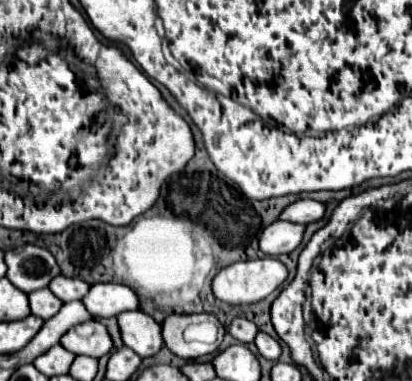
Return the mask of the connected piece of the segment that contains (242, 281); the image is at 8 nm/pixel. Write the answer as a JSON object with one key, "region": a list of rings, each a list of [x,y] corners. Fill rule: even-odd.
{"region":[[[275,257],[237,261],[233,265],[227,265],[225,269],[221,269],[215,275],[215,279],[213,279],[213,293],[215,293],[217,299],[221,299],[225,303],[233,303],[233,305],[257,303],[257,301],[265,299],[267,295],[271,295],[277,287],[281,287],[283,281],[287,279],[287,275],[289,275],[287,267]]]}

